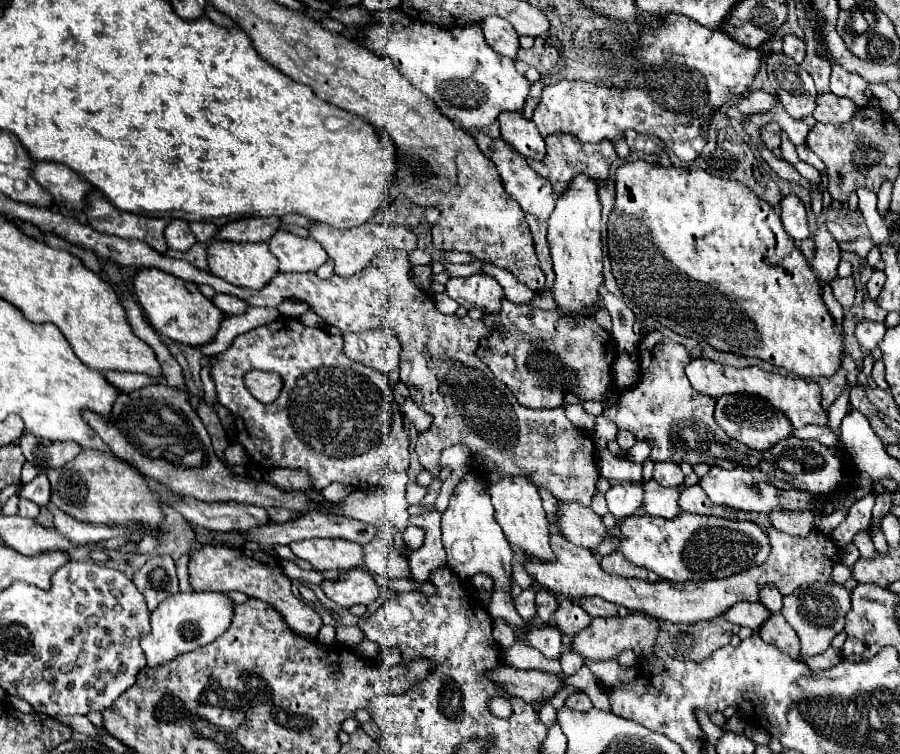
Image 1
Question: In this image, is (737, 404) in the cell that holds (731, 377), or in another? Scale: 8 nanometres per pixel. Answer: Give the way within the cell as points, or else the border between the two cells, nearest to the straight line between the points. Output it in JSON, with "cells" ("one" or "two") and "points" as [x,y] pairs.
{"cells":"two","points":[[716,400],[722,397],[722,395],[747,393],[760,396],[762,399],[767,400],[773,408],[776,408],[776,411],[781,411],[790,420]]}

